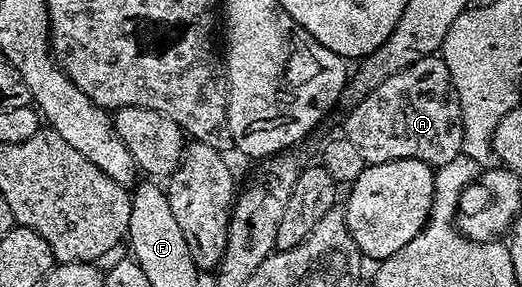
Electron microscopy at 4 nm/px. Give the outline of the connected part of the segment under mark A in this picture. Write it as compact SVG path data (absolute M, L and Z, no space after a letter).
M438 54L425 56L409 64L407 68L393 73L359 104L350 108L346 115L347 124L344 125L342 134L349 141L353 141L353 145L357 145L357 150L361 152L361 157L365 157L368 165L398 159L416 159L438 169L444 167L446 163L451 163L463 151L462 110L451 84L449 69Z

